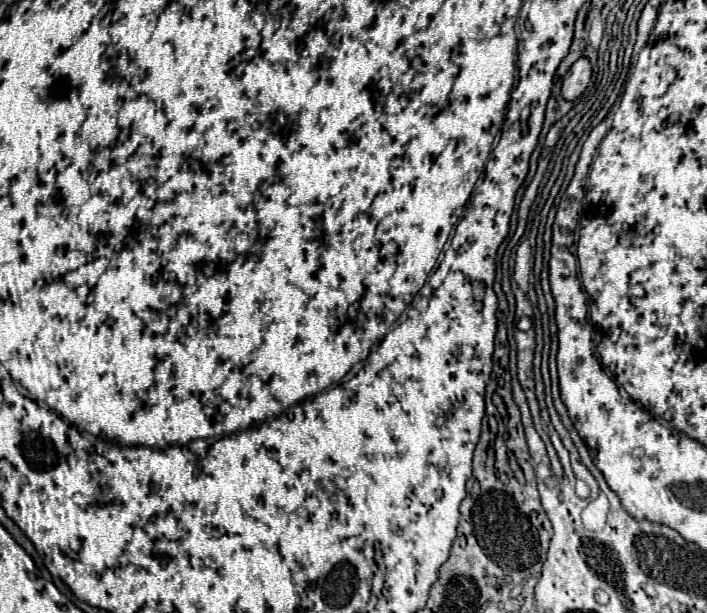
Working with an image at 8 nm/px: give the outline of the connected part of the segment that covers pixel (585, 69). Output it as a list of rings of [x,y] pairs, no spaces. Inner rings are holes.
[[[581,57],[579,61],[573,63],[573,67],[563,77],[561,95],[567,101],[573,101],[575,97],[579,97],[587,89],[589,81],[591,81],[591,63],[589,63],[587,57]]]

